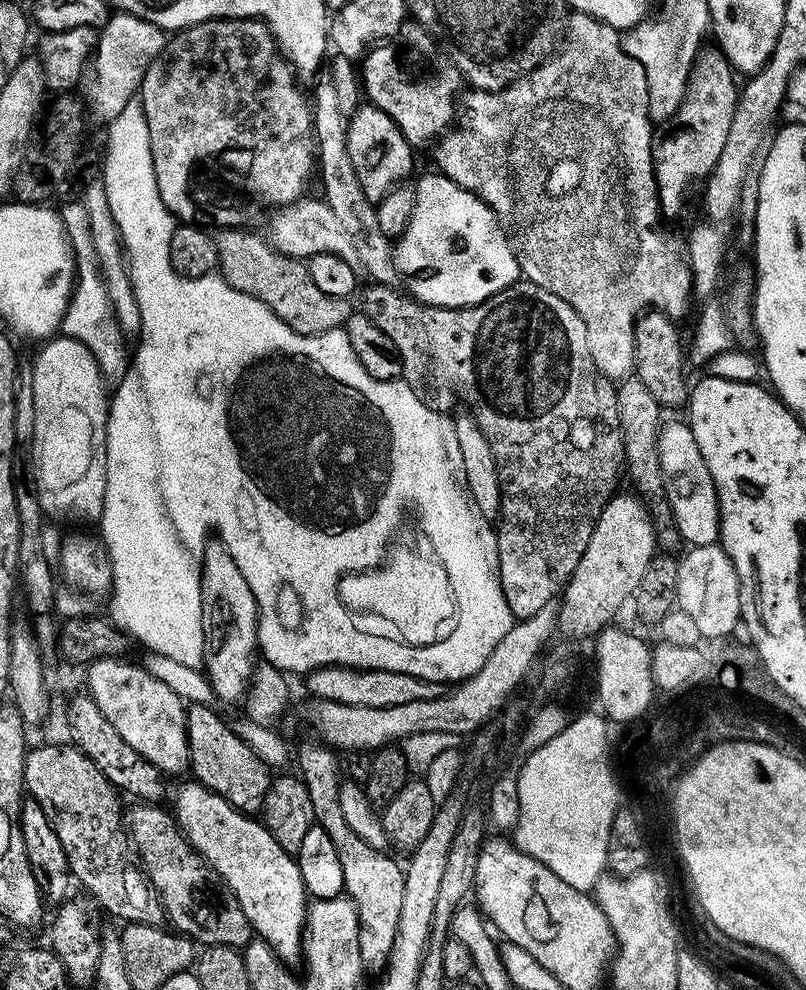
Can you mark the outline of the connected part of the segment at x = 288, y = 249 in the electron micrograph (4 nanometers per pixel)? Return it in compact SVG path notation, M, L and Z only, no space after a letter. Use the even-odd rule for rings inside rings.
M301 198L293 204L285 204L273 211L276 213L272 216L271 243L282 254L303 261L307 261L309 256L329 252L346 262L350 262L350 270L354 270L358 274L363 273L362 262L358 259L358 253L354 251L349 234L342 227L338 214L334 214L334 210L330 210L330 206L323 198L308 199Z

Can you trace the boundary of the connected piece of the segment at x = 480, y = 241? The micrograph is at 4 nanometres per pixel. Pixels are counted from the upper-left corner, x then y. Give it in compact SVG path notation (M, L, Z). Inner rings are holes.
M443 174L418 180L414 218L395 241L394 255L403 287L422 304L465 308L496 296L521 279L509 233L487 204Z

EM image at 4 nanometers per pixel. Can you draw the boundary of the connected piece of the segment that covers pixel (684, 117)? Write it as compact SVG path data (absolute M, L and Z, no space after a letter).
M705 47L696 57L692 65L692 73L688 75L688 89L684 91L684 101L676 113L663 125L664 128L655 133L652 141L652 165L656 168L656 189L660 194L660 206L665 217L671 218L675 212L684 208L688 200L688 191L705 178L711 177L716 168L718 158L722 158L722 150L726 146L726 138L730 135L730 125L734 122L734 110L738 106L740 88L737 73L732 63L724 57L719 47Z

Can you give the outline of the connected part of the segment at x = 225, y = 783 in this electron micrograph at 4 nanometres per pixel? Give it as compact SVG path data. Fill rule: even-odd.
M193 704L188 713L188 758L190 772L199 783L230 802L240 812L256 814L264 807L266 790L270 790L273 773L270 767L239 736L231 723L223 720L216 708Z

